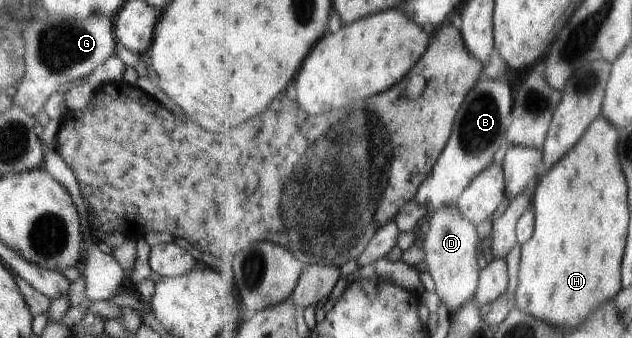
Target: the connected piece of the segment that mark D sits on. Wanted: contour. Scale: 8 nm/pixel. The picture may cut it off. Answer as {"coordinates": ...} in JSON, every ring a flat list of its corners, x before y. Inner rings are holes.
{"coordinates":[[447,205,433,211,428,217,430,229,424,239,423,247,427,253,428,271,436,282,436,291,443,302,453,313,461,311,467,303,473,303,478,297,480,278,482,277,479,254,481,237,477,226,463,215,459,205]]}

